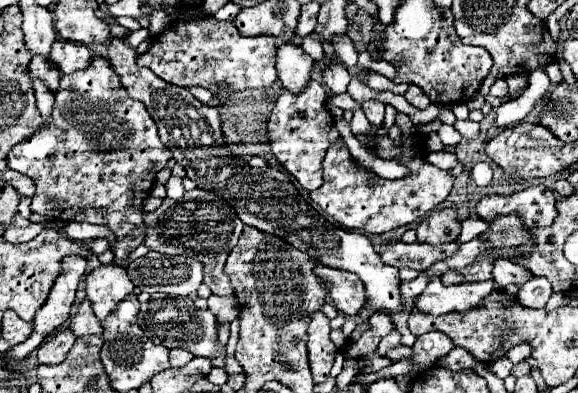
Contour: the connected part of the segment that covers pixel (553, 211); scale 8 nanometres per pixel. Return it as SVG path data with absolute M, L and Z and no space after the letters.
M535 184L511 196L499 196L499 194L483 196L479 202L483 202L485 210L493 208L493 218L515 212L525 228L551 226L557 216L557 208L555 208L557 198L553 190L543 184Z

